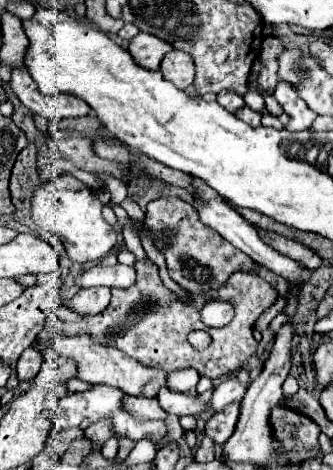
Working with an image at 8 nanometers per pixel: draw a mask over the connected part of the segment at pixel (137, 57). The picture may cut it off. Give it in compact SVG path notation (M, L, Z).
M140 32L130 40L128 52L132 54L134 62L146 70L158 70L162 58L172 50L172 46L152 34Z

